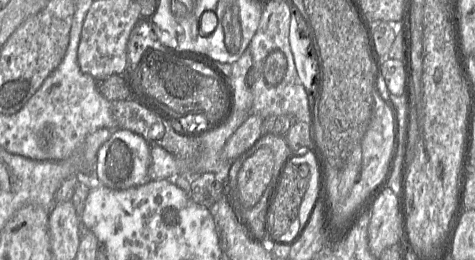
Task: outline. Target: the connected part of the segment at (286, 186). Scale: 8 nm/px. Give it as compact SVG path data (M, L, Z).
M288 163L277 183L269 213L269 230L279 238L288 231L292 221L298 218L300 204L309 181L309 167L306 164Z

